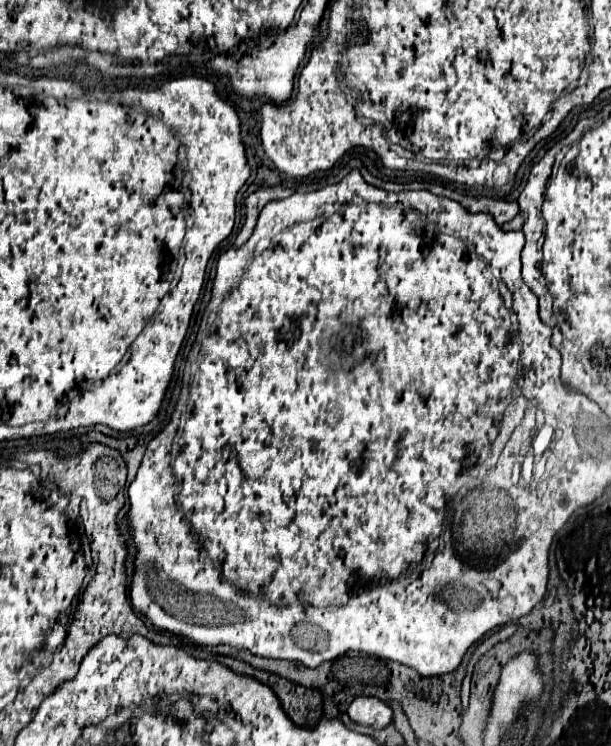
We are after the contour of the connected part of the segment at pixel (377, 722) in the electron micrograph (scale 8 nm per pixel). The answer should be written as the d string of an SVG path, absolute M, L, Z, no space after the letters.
M357 696L347 710L349 718L357 724L371 726L371 728L387 728L393 722L393 710L389 704L381 702L379 698L371 696Z

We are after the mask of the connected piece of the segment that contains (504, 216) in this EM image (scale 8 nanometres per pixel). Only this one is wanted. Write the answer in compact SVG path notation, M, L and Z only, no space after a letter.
M495 200L493 204L487 204L487 212L493 216L493 220L497 222L497 226L503 226L505 222L509 222L509 220L515 218L515 214L519 212L519 206L515 202Z

